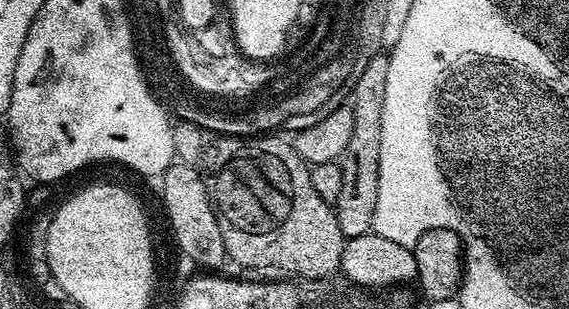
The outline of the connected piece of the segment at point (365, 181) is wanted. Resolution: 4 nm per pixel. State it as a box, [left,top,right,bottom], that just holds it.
[333,59,389,238]

